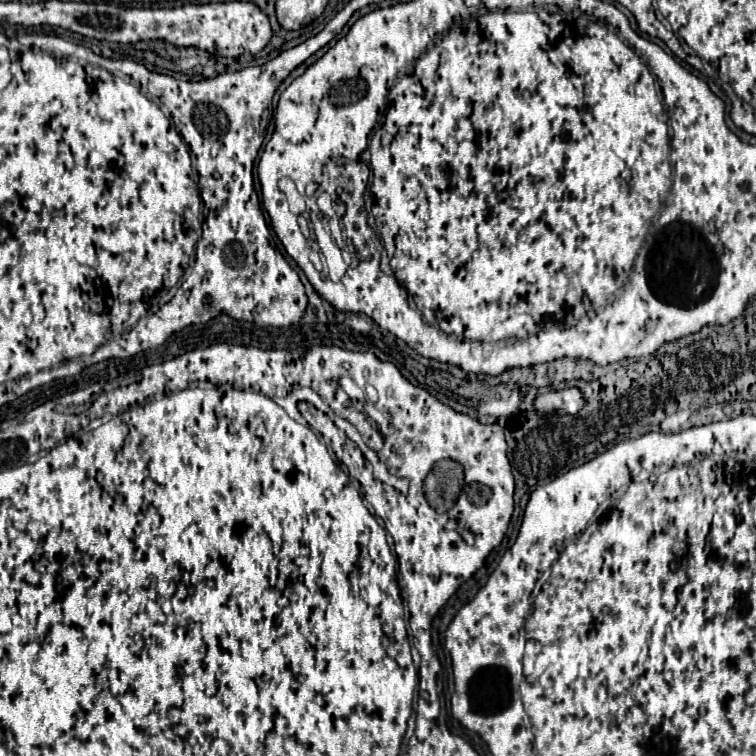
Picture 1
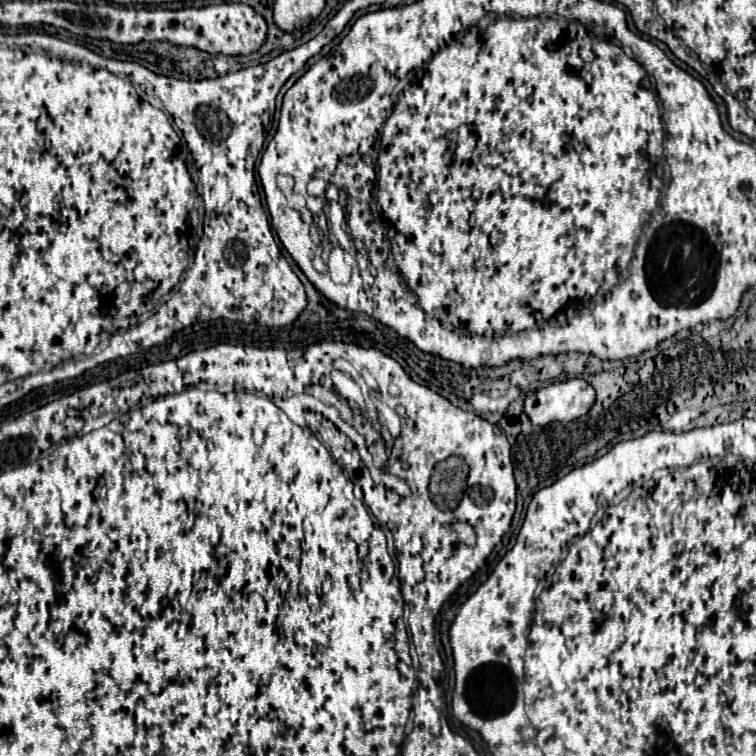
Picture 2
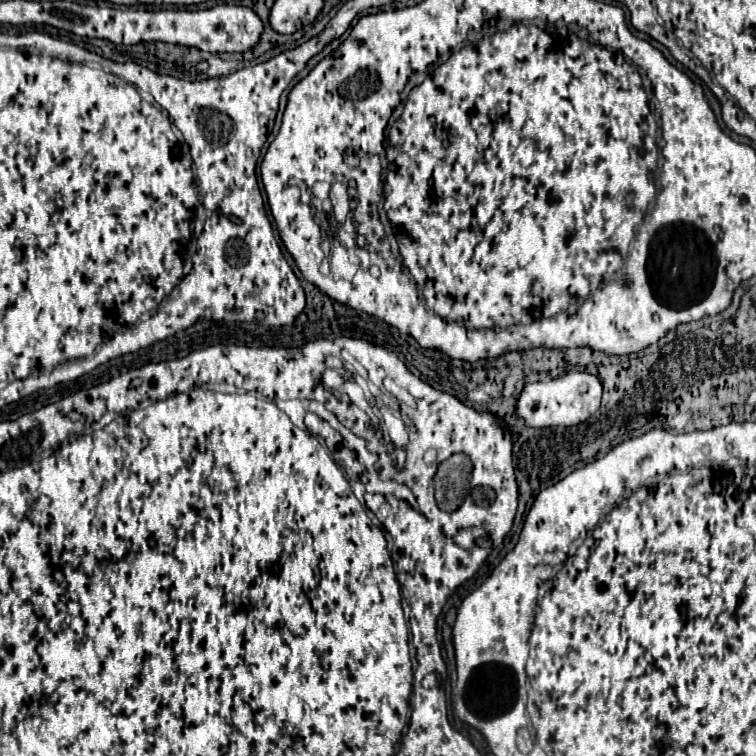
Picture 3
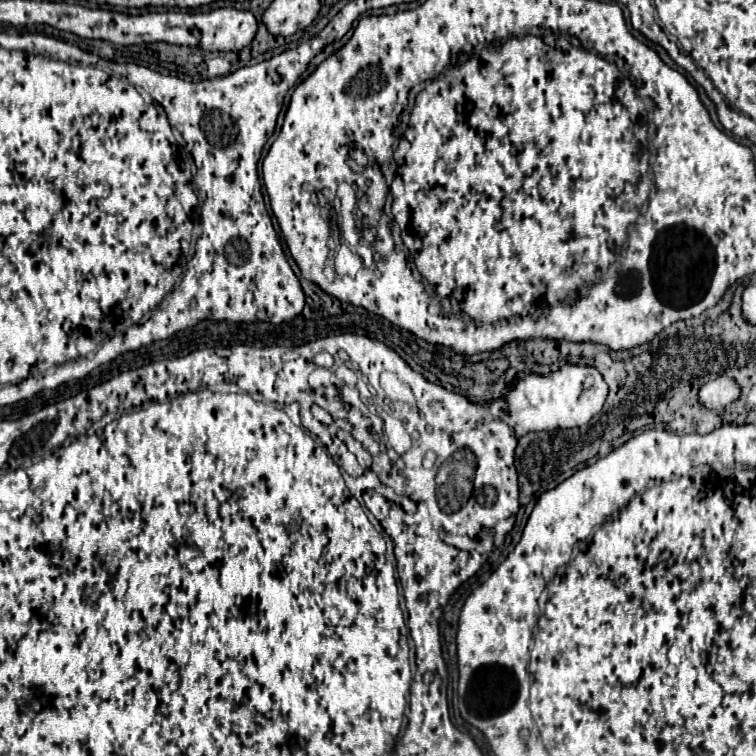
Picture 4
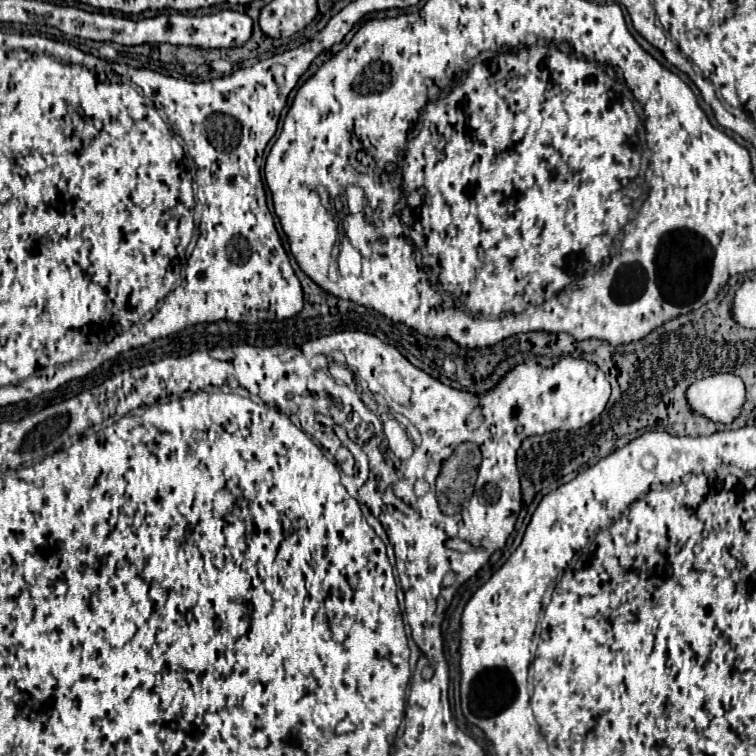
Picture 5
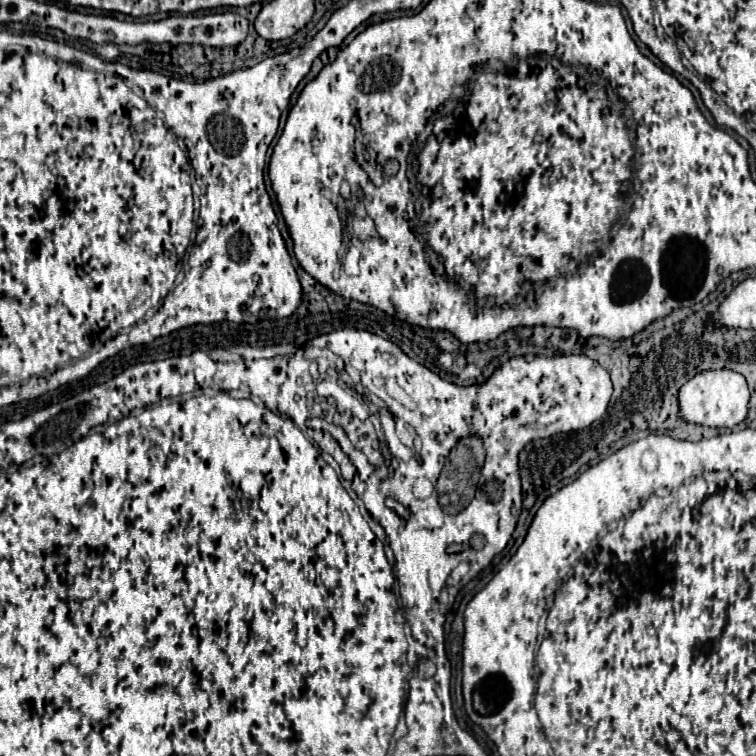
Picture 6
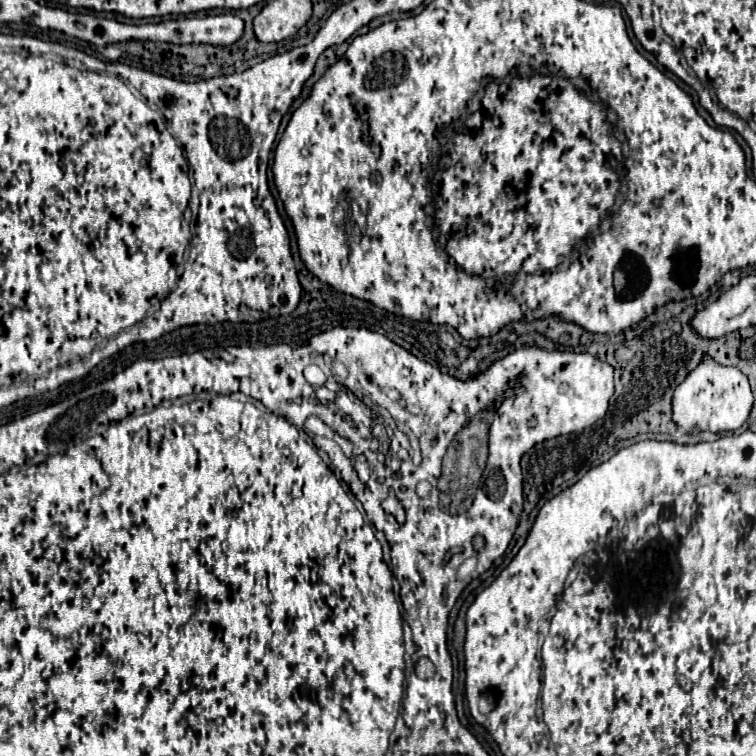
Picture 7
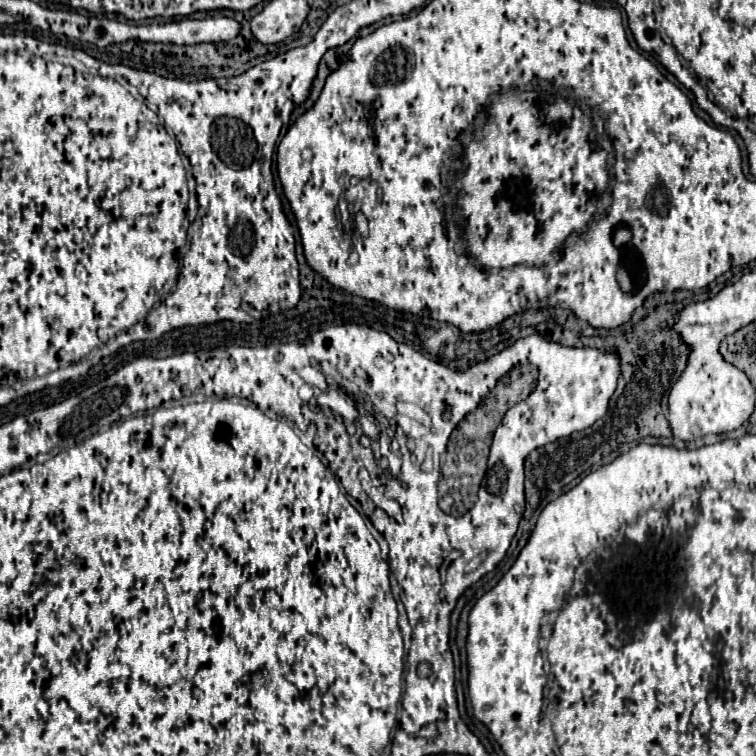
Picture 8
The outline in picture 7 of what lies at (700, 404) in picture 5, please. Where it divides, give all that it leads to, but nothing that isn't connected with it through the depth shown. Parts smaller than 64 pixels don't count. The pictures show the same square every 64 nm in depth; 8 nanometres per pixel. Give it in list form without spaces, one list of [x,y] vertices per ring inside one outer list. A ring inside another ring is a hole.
[[[710,356],[704,358],[704,362],[688,374],[688,378],[676,388],[674,392],[674,422],[684,430],[684,432],[702,432],[702,430],[710,430],[710,432],[728,432],[728,430],[736,430],[740,428],[750,410],[752,410],[752,390],[748,384],[748,378],[738,370],[738,368],[730,368],[730,366],[720,366],[716,364]]]

